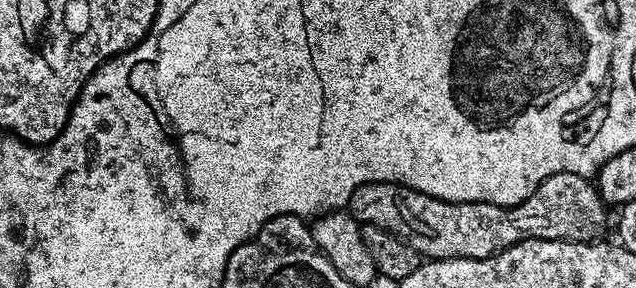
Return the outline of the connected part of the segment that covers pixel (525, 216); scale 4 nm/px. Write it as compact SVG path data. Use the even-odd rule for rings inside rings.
M557 173L540 187L527 201L519 205L493 205L492 203L452 203L441 201L435 197L424 195L412 187L397 185L391 181L370 181L362 185L352 195L348 212L362 225L384 227L389 233L394 233L404 239L416 252L426 259L439 257L493 257L502 249L512 247L517 241L536 239L560 239L561 241L593 241L601 238L606 229L606 210L608 205L602 200L597 184L589 177L581 177L579 173Z

